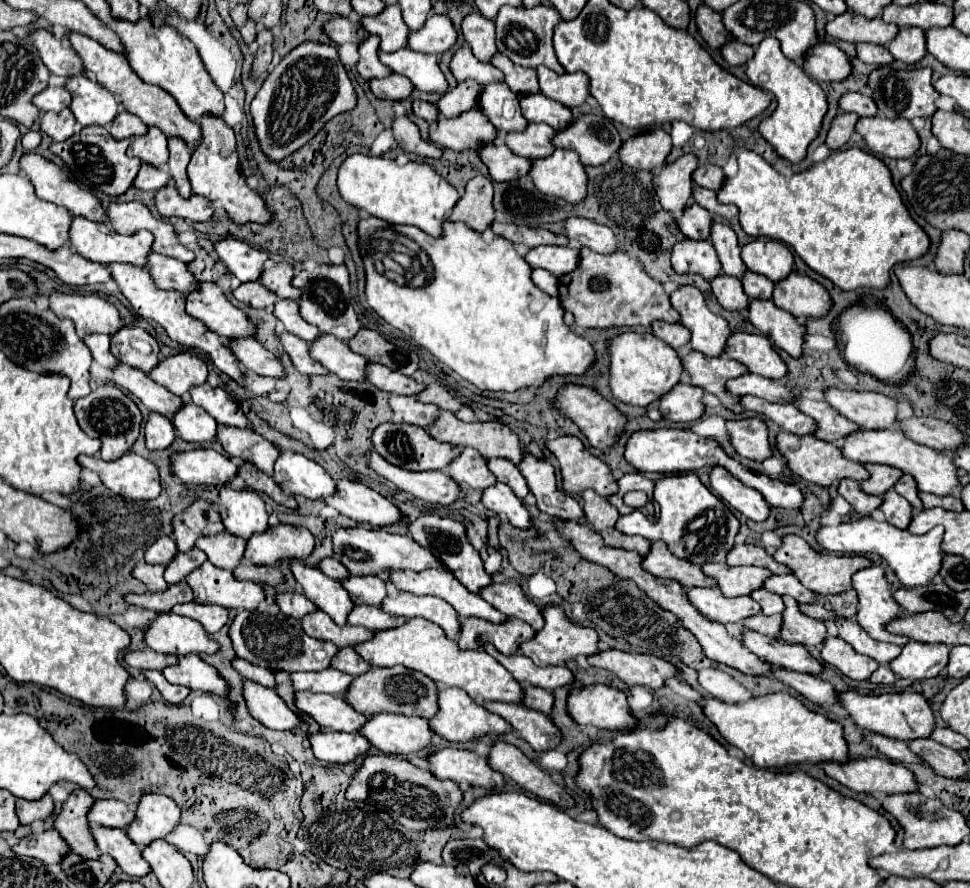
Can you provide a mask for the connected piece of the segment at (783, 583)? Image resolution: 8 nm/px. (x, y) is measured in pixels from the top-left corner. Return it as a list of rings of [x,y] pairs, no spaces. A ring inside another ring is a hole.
[[[792,574],[770,576],[764,582],[764,588],[768,592],[774,592],[774,594],[788,594],[788,596],[796,598],[798,602],[810,602],[810,600],[814,600],[814,592],[810,592],[808,588],[804,588],[800,584],[800,580],[796,576],[792,576]]]

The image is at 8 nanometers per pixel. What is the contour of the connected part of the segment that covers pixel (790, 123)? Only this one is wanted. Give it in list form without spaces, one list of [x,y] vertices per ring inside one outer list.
[[[774,38],[762,40],[762,44],[756,48],[756,56],[746,64],[746,76],[754,86],[770,90],[778,102],[772,116],[762,120],[760,124],[762,138],[776,150],[780,158],[786,158],[792,164],[800,164],[806,158],[810,142],[818,136],[822,120],[828,112],[828,100],[824,90],[800,66],[796,66],[792,60],[786,60],[778,40]]]

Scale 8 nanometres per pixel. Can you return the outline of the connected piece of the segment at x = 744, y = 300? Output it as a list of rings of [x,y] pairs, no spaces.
[[[718,276],[710,282],[712,294],[716,296],[718,304],[726,310],[746,310],[750,300],[742,290],[742,284],[738,278],[730,276]]]

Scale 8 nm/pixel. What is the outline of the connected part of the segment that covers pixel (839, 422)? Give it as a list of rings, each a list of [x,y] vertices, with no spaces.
[[[798,396],[792,400],[792,404],[806,416],[814,418],[814,422],[816,422],[814,436],[820,440],[826,440],[826,442],[840,440],[842,436],[846,436],[846,432],[854,432],[860,428],[854,422],[840,416],[838,412],[834,412],[834,408],[830,408],[830,404],[826,404],[826,402],[816,402],[816,400]]]

